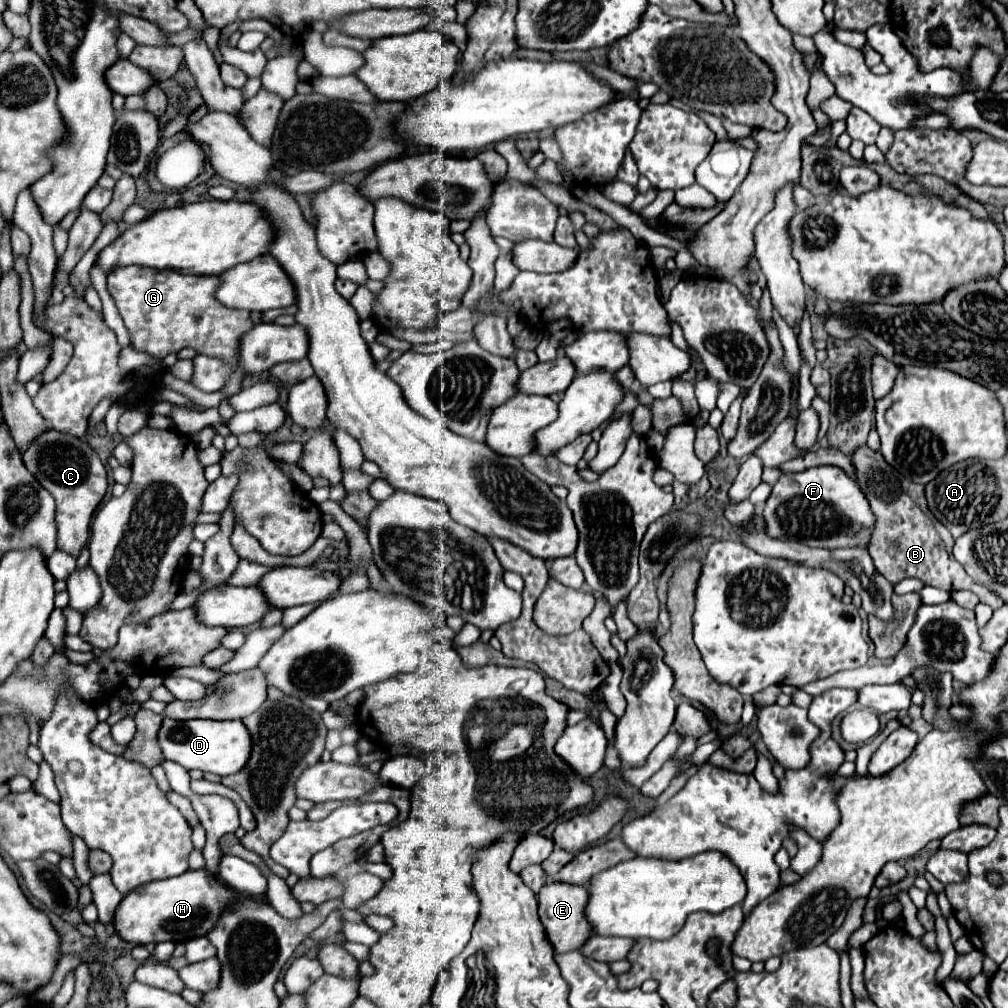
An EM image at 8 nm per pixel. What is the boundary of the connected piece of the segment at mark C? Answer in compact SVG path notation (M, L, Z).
M55 429L41 433L25 451L21 451L21 459L57 503L57 549L77 557L81 547L89 539L89 523L93 511L97 509L107 491L105 465L85 437L71 437L69 433L59 433Z

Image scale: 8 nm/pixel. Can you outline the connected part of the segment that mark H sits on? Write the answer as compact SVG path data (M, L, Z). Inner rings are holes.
M207 869L185 871L177 877L139 885L131 893L127 893L119 903L113 927L123 941L133 945L187 941L187 937L199 937L211 931L221 911L231 901L231 889L225 889Z

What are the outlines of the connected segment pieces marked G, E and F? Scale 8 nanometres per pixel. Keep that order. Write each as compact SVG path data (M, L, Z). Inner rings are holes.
M137 265L115 269L107 277L107 291L111 293L119 315L123 317L133 349L155 359L163 359L169 353L189 347L199 355L219 357L233 365L239 353L239 337L251 329L253 321L249 311L219 305L215 299L217 285L219 277L181 275L169 269L157 271Z
M547 883L539 891L539 917L545 927L545 935L557 953L567 953L571 949L579 949L585 939L591 935L591 927L585 921L585 903L587 903L587 889L567 883Z
M831 465L781 475L763 507L763 521L769 537L825 549L867 543L875 525L875 517L857 483L843 469Z

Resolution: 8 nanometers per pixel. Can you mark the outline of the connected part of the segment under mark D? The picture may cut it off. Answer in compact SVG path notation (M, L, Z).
M165 719L159 731L159 745L165 759L183 765L185 769L201 769L217 775L239 773L243 765L247 765L251 757L251 735L243 721L207 721L207 719L191 719L191 721L173 721Z

